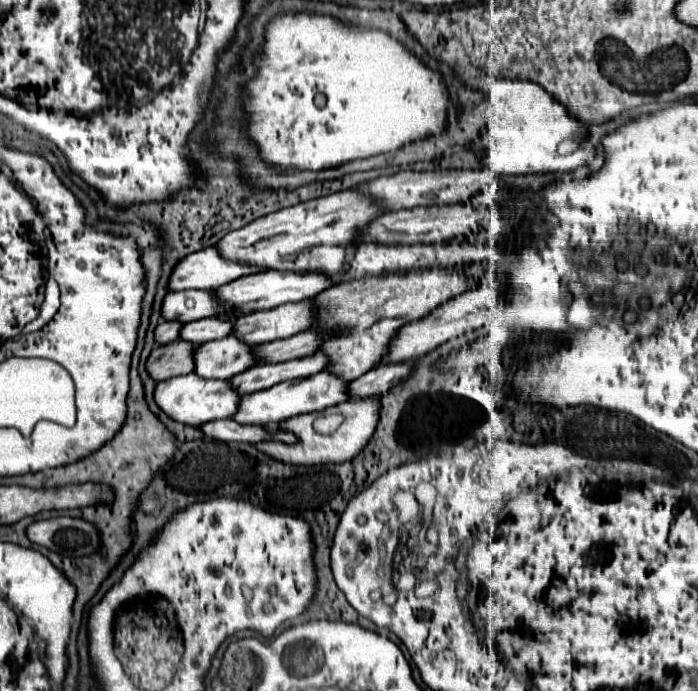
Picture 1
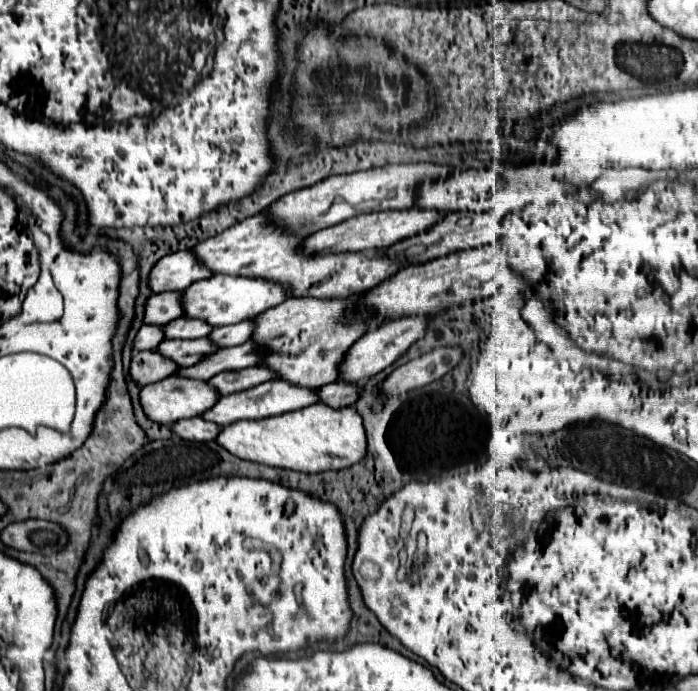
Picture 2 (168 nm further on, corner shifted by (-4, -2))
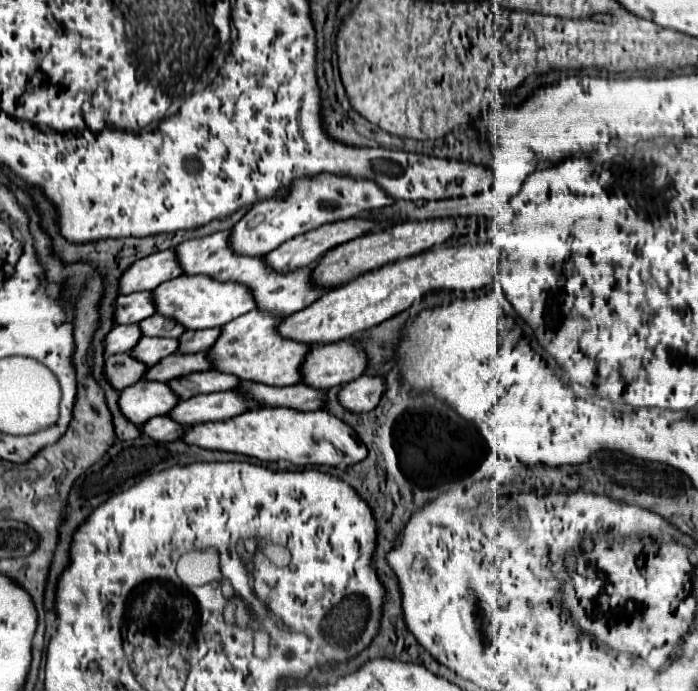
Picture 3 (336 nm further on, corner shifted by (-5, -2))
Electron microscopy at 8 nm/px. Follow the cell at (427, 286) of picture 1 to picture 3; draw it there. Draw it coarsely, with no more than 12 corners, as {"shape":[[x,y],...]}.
{"shape":[[242,314],[210,348],[216,370],[294,386],[312,344],[278,334],[284,316]]}

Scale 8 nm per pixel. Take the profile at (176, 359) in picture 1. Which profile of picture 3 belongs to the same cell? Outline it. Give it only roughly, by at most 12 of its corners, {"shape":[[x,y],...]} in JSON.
{"shape":[[130,352],[106,358],[106,376],[116,390],[142,380],[148,366]]}

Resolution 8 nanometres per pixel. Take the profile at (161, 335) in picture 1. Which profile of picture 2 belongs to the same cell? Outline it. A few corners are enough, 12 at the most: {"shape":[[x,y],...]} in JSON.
{"shape":[[141,326],[133,352],[155,350],[163,340],[161,326]]}

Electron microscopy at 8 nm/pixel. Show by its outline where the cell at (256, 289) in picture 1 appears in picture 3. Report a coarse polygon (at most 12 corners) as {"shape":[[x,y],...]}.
{"shape":[[182,274],[152,294],[190,330],[224,326],[256,302],[236,282]]}

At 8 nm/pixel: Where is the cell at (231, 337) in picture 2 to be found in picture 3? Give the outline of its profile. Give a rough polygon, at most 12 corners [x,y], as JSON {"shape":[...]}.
{"shape":[[186,330],[178,352],[204,352],[220,330]]}

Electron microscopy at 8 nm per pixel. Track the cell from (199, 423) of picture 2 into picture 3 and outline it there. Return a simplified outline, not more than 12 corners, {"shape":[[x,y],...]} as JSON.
{"shape":[[156,416],[142,426],[148,438],[180,440],[190,426],[168,416]]}

